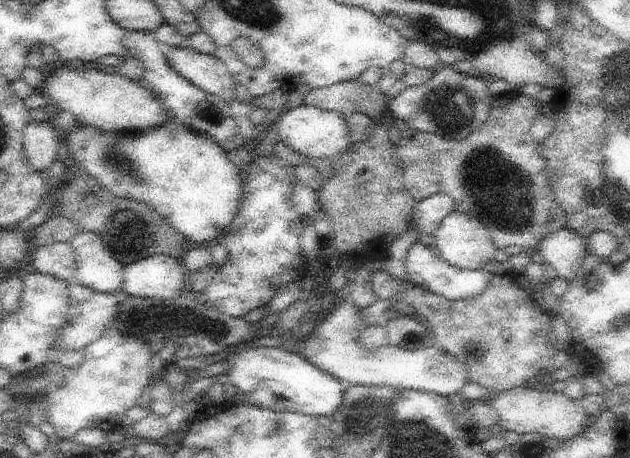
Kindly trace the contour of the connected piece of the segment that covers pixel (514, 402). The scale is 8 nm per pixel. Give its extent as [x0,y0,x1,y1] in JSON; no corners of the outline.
[491,385,591,441]

